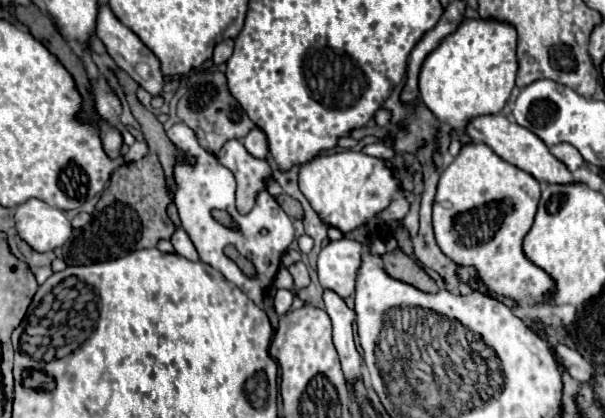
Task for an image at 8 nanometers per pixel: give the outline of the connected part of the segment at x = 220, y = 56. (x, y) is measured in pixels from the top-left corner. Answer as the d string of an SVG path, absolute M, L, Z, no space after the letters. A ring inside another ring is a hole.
M226 39L226 41L218 43L216 49L214 49L214 63L216 63L216 65L226 63L228 57L232 55L232 49L234 49L234 41L232 41L232 39Z

